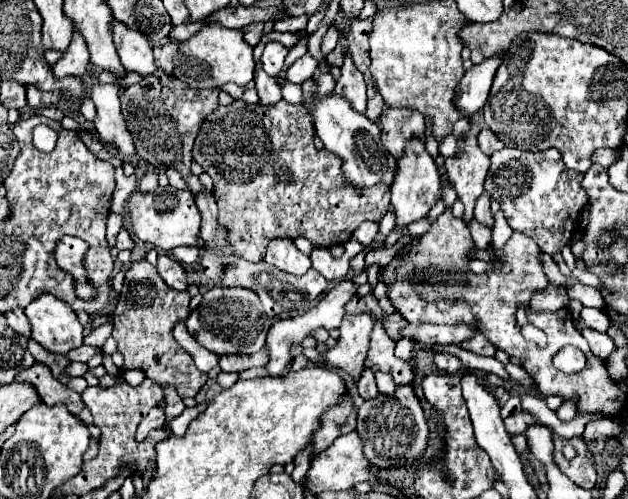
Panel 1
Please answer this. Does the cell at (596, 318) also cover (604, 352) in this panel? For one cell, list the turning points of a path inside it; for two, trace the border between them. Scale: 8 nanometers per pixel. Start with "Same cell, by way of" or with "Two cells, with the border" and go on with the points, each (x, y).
Two cells, with the border (581, 319), (588, 327), (591, 327), (592, 329), (599, 331), (600, 333), (606, 333)

